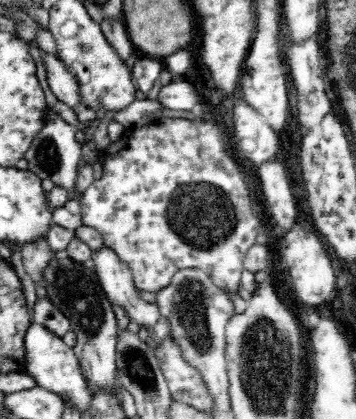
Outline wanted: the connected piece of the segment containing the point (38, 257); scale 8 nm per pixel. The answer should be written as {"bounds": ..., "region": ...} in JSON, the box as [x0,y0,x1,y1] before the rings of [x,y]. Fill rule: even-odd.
{"bounds":[21,238,52,300],"region":[[[46,238],[34,240],[33,243],[23,243],[21,254],[23,266],[27,274],[35,282],[37,299],[42,300],[47,296],[42,272],[49,265],[50,258],[52,257],[50,244]]]}

